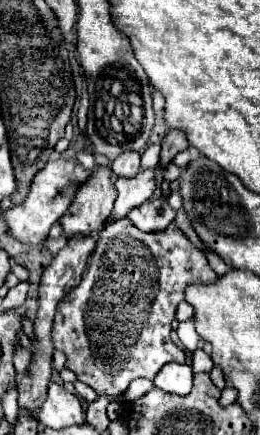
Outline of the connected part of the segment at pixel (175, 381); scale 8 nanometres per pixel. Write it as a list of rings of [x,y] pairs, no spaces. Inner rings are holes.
[[[166,364],[162,372],[152,380],[156,388],[170,392],[170,394],[190,394],[192,390],[192,368],[188,364]]]

